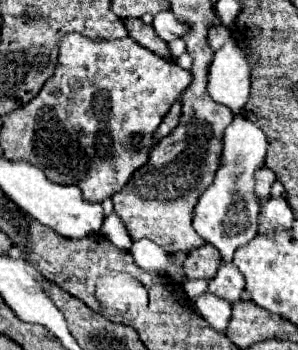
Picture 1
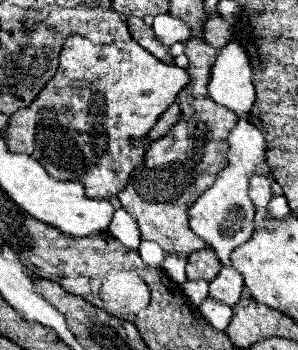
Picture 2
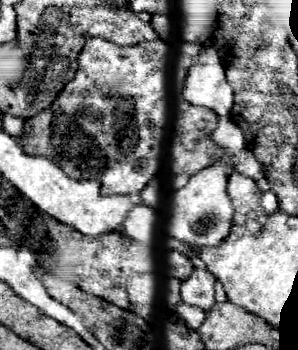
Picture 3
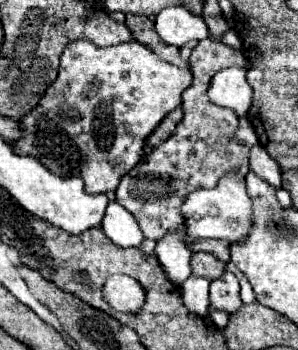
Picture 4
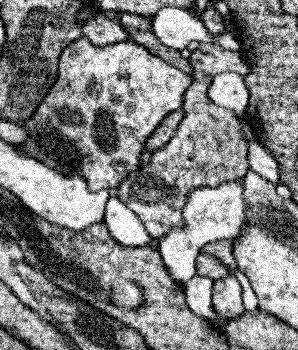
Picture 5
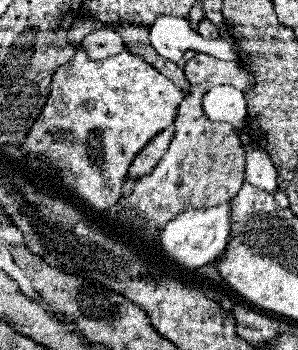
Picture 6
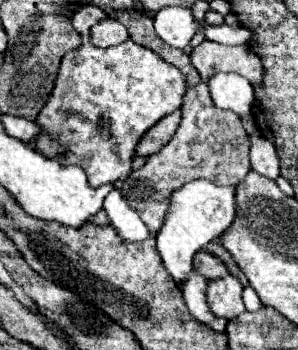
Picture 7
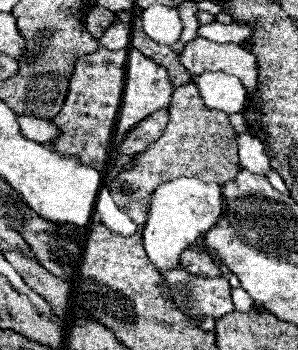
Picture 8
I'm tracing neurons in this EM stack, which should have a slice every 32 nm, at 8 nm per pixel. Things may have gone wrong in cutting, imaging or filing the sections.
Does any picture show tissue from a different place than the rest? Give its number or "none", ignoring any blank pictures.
none

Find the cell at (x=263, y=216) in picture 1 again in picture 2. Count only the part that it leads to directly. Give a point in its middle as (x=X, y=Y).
(x=279, y=207)

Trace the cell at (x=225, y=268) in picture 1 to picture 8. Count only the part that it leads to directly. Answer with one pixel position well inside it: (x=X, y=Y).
(x=208, y=297)

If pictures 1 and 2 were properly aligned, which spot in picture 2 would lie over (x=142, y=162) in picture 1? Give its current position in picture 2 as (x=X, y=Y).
(x=141, y=162)

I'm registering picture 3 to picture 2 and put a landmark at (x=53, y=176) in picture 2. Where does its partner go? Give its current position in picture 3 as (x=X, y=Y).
(x=71, y=179)

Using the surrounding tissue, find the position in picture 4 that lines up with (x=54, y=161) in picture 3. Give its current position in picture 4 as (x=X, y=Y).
(x=38, y=161)

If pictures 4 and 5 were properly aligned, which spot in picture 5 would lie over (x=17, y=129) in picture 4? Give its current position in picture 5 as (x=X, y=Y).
(x=16, y=132)

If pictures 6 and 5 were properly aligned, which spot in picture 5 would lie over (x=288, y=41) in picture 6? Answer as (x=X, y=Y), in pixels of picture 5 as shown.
(x=292, y=30)

